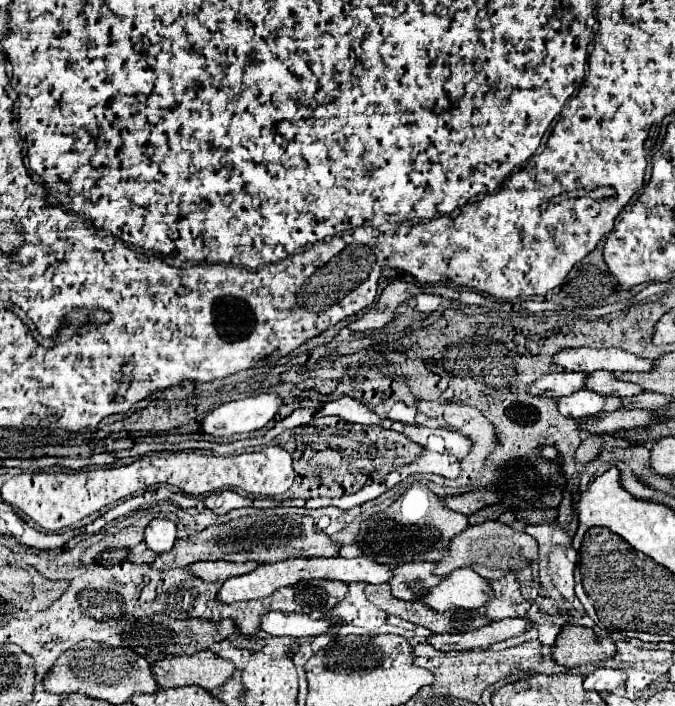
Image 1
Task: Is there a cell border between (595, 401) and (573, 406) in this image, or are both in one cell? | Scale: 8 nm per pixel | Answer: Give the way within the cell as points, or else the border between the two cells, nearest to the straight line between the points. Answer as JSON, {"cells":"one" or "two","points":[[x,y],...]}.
{"cells":"one","points":[[584,401]]}

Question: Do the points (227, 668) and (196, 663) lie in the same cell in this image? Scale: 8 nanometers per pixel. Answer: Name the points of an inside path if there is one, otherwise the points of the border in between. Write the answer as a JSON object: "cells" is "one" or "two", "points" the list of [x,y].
{"cells":"one","points":[[212,667]]}

